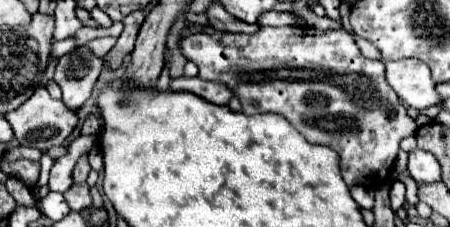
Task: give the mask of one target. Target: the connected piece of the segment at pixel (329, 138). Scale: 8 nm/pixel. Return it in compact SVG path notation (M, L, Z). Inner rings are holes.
M264 26L256 34L188 34L178 42L186 60L198 66L202 80L224 84L242 102L244 114L274 112L284 116L310 144L322 144L340 154L340 170L344 182L352 188L356 184L376 186L392 172L400 140L416 132L416 122L408 116L404 104L386 82L386 68L380 60L368 60L358 50L354 38L342 30L320 32L308 26Z

